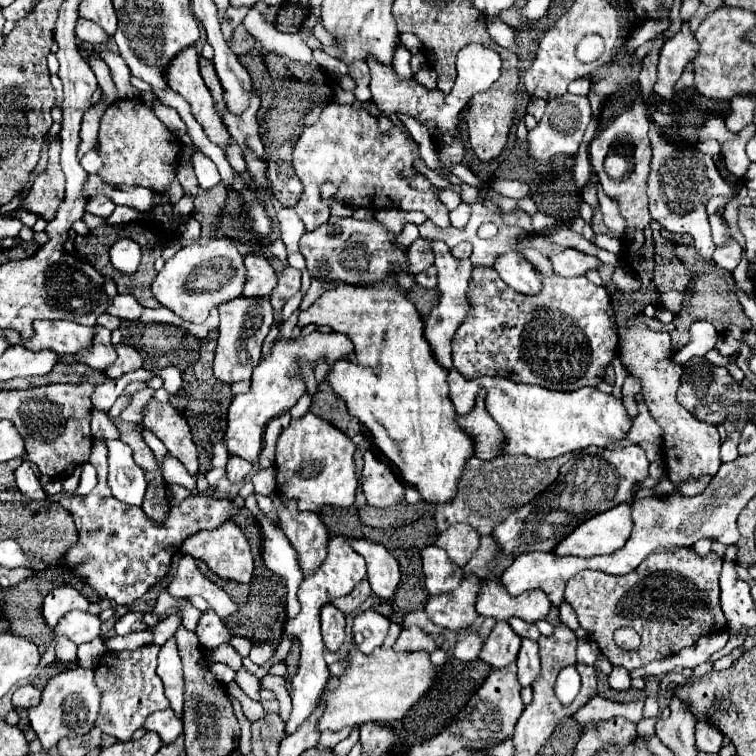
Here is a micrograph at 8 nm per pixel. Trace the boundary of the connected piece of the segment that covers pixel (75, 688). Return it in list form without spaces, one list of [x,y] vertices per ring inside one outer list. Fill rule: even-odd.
[[[81,666],[53,676],[43,690],[43,698],[39,706],[33,706],[27,710],[29,724],[39,736],[45,750],[55,746],[61,738],[71,738],[71,736],[77,736],[79,732],[87,734],[93,728],[99,712],[99,694],[101,694],[93,676],[95,676],[93,670],[81,668]]]

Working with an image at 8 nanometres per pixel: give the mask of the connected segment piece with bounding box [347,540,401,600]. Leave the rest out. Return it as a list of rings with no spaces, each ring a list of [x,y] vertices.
[[[347,540],[351,548],[361,554],[367,562],[367,572],[371,580],[371,590],[375,596],[389,600],[395,592],[395,586],[401,580],[397,560],[385,550],[385,546],[369,540]]]

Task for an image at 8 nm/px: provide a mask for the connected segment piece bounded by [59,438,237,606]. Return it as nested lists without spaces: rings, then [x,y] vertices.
[[[95,440],[89,462],[96,467],[97,486],[87,496],[61,496],[59,504],[73,516],[79,532],[79,542],[67,552],[65,566],[75,574],[89,580],[101,598],[113,600],[117,606],[127,606],[141,598],[153,584],[161,582],[171,566],[171,556],[185,538],[201,532],[215,530],[229,520],[237,508],[231,500],[211,496],[189,496],[179,506],[171,506],[169,520],[161,526],[153,524],[137,506],[129,506],[111,494],[107,484],[107,446],[105,440]]]

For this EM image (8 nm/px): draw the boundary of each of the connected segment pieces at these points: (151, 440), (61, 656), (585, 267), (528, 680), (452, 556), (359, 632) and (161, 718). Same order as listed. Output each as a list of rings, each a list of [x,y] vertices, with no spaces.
[[[142,428],[142,436],[147,445],[153,450],[157,465],[161,468],[161,462],[168,453],[165,445],[148,429]]]
[[[67,638],[55,640],[55,658],[57,662],[73,662],[77,658],[77,646],[73,642],[67,642]]]
[[[573,248],[567,250],[555,250],[555,254],[549,258],[553,264],[553,270],[565,278],[583,276],[589,270],[599,270],[601,260],[595,256],[587,256],[583,252],[577,252]]]
[[[523,638],[521,650],[517,654],[517,678],[523,688],[533,686],[533,682],[539,678],[541,666],[539,666],[539,654],[537,654],[537,642],[531,642],[529,638]]]
[[[453,524],[439,534],[435,544],[449,554],[449,560],[453,564],[465,566],[471,560],[473,552],[479,548],[479,534],[475,534],[469,526]]]
[[[367,610],[359,614],[353,622],[353,644],[357,650],[371,654],[377,646],[383,644],[387,630],[389,630],[389,620],[381,616],[375,610]]]
[[[167,708],[167,710],[161,710],[161,712],[151,714],[151,716],[145,720],[143,728],[145,728],[147,732],[159,734],[159,738],[161,738],[163,744],[173,744],[175,738],[181,734],[183,724],[181,724],[179,718],[175,718],[175,714],[171,714],[171,708]]]

